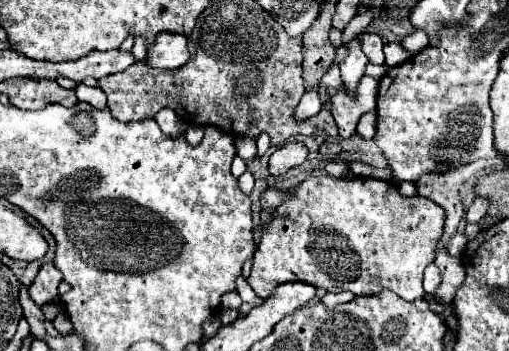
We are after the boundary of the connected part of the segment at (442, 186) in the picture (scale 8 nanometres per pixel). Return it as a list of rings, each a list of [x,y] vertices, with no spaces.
[[[477,160],[473,164],[461,166],[453,172],[445,172],[445,174],[425,174],[421,176],[421,180],[415,184],[417,192],[429,200],[433,200],[435,204],[439,204],[441,208],[445,208],[447,212],[447,220],[445,220],[445,236],[451,238],[451,234],[455,234],[457,224],[463,218],[463,206],[459,200],[459,188],[463,186],[463,182],[467,178],[471,178],[475,172],[485,170],[487,166],[493,166],[493,162],[485,162],[485,160]]]

